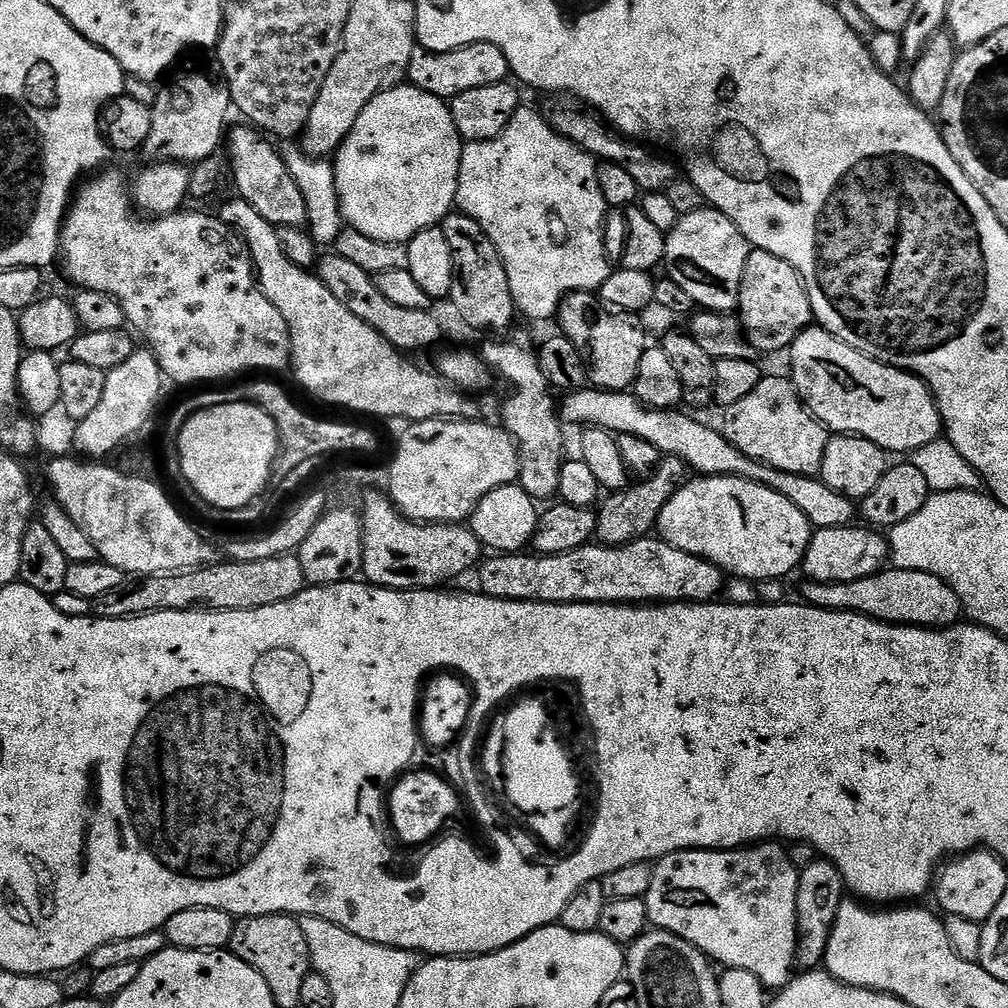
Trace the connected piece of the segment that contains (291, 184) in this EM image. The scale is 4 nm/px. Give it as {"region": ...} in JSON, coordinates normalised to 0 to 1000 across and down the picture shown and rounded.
{"region":[[[250,125],[242,127],[231,126],[224,135],[224,151],[230,158],[228,163],[228,177],[234,181],[233,193],[239,198],[248,200],[264,220],[280,224],[292,224],[302,226],[306,220],[306,209],[304,208],[304,196],[300,188],[296,188],[296,181],[284,169],[284,161],[281,154],[276,150],[269,138],[263,132]]]}

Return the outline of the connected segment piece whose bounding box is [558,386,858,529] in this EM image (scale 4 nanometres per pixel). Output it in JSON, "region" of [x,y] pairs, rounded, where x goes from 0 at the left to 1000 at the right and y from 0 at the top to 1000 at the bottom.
{"region":[[[580,383],[573,389],[563,390],[554,405],[554,412],[561,422],[575,421],[599,425],[601,428],[615,433],[641,435],[660,453],[672,452],[678,456],[688,469],[696,472],[737,472],[749,480],[760,482],[776,494],[784,494],[792,506],[800,510],[807,525],[839,524],[850,515],[850,501],[841,492],[831,490],[831,486],[823,486],[817,477],[809,472],[793,472],[780,470],[776,466],[768,466],[759,460],[742,456],[736,446],[732,446],[718,433],[717,428],[701,425],[694,417],[679,407],[660,407],[658,405],[642,405],[636,397],[632,397],[626,388],[600,389],[598,385]]]}

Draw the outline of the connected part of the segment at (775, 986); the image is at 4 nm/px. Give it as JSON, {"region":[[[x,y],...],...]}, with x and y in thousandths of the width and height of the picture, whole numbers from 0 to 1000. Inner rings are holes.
{"region":[[[751,835],[745,839],[728,841],[725,843],[684,843],[682,845],[670,845],[664,849],[658,849],[647,863],[647,874],[645,883],[639,890],[643,900],[643,916],[648,922],[664,925],[681,935],[685,935],[693,943],[697,944],[703,952],[718,960],[728,962],[744,962],[752,974],[756,974],[759,981],[773,982],[782,977],[783,972],[787,971],[790,955],[790,932],[792,931],[792,862],[788,855],[784,855],[781,840],[775,839],[770,835]]]}

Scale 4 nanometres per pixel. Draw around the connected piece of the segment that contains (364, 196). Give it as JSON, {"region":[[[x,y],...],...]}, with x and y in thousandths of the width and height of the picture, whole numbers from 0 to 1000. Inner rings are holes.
{"region":[[[404,81],[376,91],[363,109],[355,113],[351,129],[347,129],[331,156],[342,223],[377,241],[395,243],[404,243],[419,228],[439,223],[452,200],[457,150],[458,140],[450,125],[447,106],[437,96],[423,93],[423,89],[415,89]]]}

